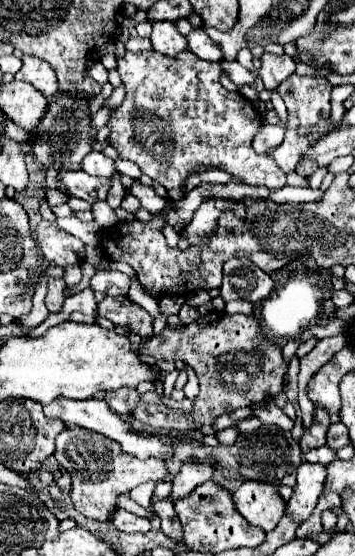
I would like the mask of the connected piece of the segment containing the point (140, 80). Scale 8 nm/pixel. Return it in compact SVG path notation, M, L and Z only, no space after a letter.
M157 51L147 53L125 53L117 61L117 71L121 79L125 77L125 143L123 143L123 103L115 111L113 119L109 121L111 135L109 141L117 149L121 159L133 161L139 169L149 175L153 181L161 183L167 191L171 201L185 199L185 181L191 175L197 175L201 169L221 169L241 183L253 187L267 187L267 189L281 189L287 185L287 175L279 169L275 159L269 153L255 153L251 147L253 137L263 127L261 113L247 101L239 91L231 93L221 83L221 65L201 61L195 53L183 51L177 57L165 57Z

